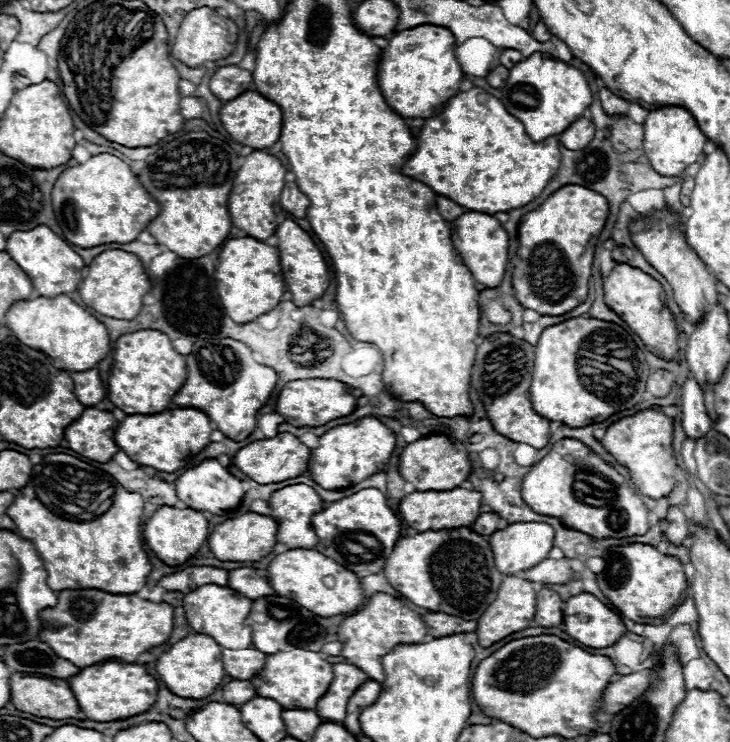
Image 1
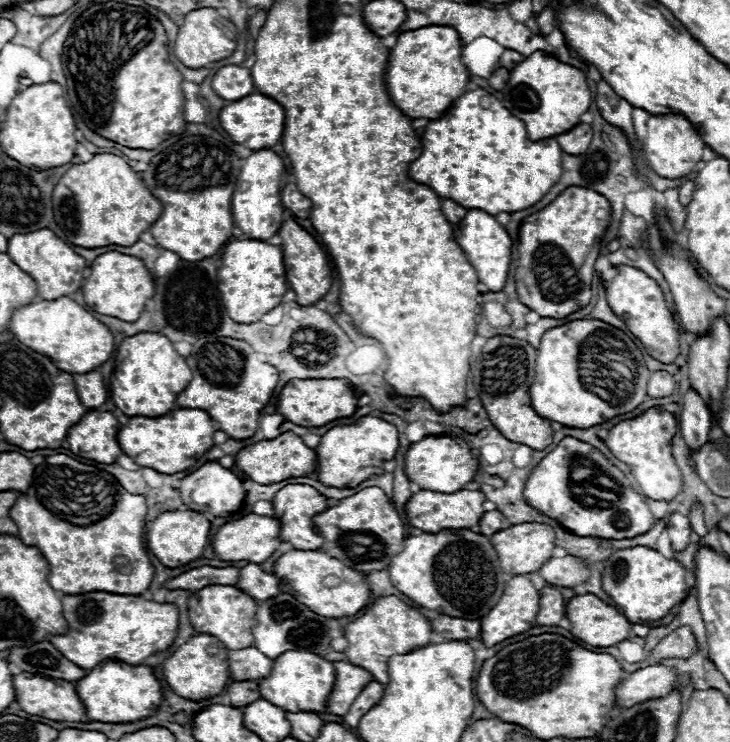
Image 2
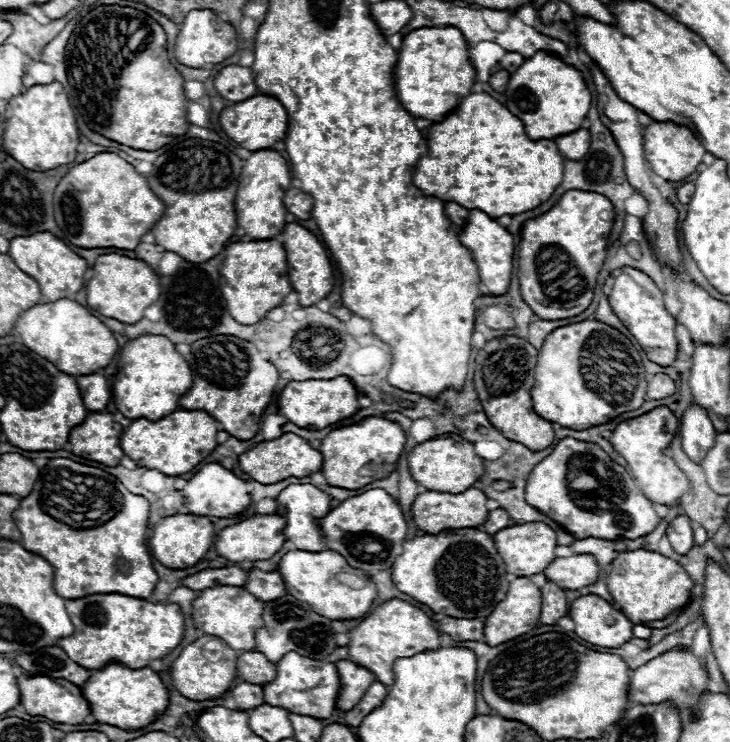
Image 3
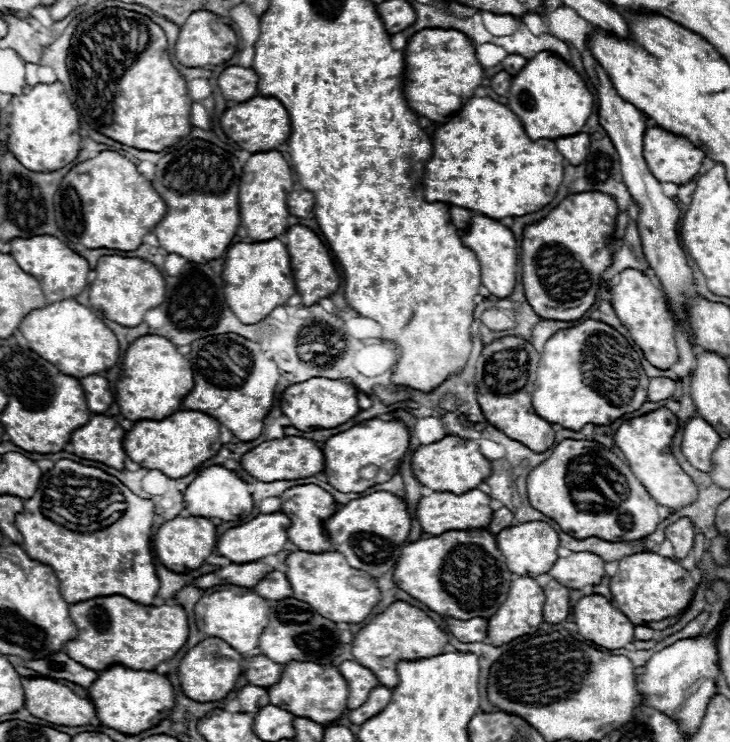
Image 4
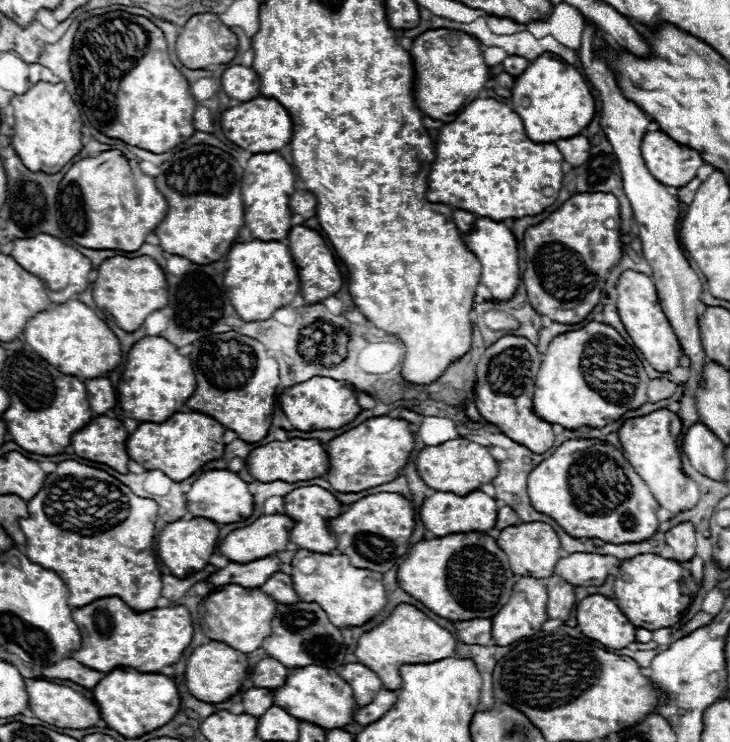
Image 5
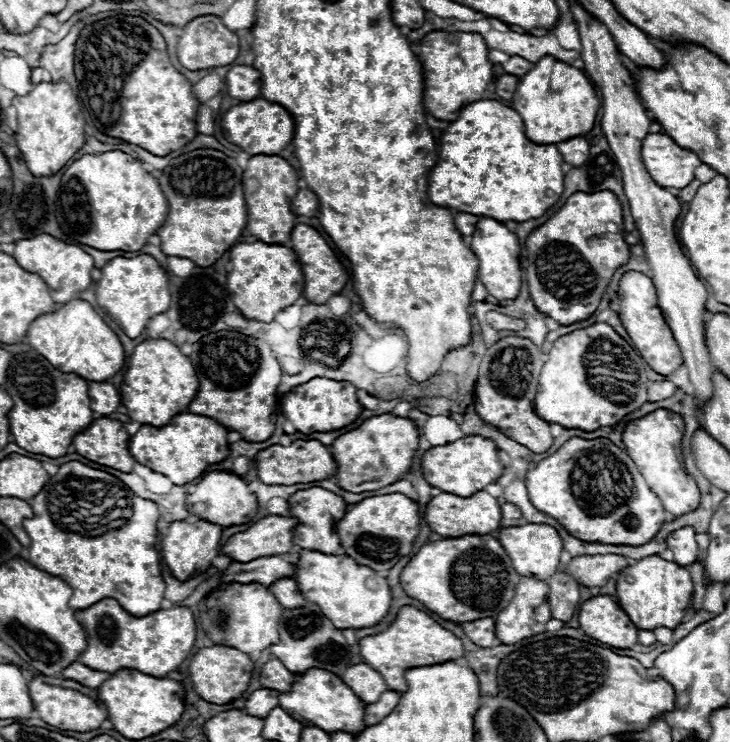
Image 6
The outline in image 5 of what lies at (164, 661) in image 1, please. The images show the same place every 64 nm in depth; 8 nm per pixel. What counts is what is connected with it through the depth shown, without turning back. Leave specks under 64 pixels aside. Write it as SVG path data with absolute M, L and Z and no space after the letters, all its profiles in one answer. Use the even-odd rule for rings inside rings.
M210 640L204 646L198 646L186 660L184 670L184 682L188 692L202 702L226 702L230 696L240 692L242 680L248 674L248 662L246 656L234 648L230 648L224 642Z

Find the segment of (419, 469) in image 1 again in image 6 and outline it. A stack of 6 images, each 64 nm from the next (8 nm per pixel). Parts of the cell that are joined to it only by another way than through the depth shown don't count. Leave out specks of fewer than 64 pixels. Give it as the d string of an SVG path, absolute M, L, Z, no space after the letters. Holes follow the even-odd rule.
M466 436L452 444L434 446L422 454L422 476L430 486L466 498L480 492L484 486L496 482L502 476L504 464L500 462L496 452L498 448L494 446L494 442L482 436Z

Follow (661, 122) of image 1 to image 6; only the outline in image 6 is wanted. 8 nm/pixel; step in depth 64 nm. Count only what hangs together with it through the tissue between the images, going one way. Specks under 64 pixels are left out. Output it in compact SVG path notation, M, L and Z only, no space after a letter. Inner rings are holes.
M648 134L642 140L642 160L650 176L662 188L684 188L694 180L694 170L702 164L702 160L688 148L680 148L670 136L666 134Z

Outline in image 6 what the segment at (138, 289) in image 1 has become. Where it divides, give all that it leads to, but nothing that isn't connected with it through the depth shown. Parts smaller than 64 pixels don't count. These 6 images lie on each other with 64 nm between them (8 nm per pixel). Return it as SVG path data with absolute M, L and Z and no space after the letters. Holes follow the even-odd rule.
M148 254L136 258L112 258L102 268L102 278L96 284L96 302L102 306L118 326L130 336L136 338L146 328L146 322L170 308L170 290L168 274L162 266Z

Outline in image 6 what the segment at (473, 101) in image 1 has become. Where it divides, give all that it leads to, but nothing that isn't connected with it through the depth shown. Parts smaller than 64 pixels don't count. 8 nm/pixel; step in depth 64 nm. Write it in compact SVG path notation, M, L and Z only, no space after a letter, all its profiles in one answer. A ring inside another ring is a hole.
M476 100L460 110L460 116L442 132L438 160L428 176L428 198L456 212L488 216L498 222L524 222L542 216L564 190L562 154L554 144L534 144L524 134L520 114L496 100Z

